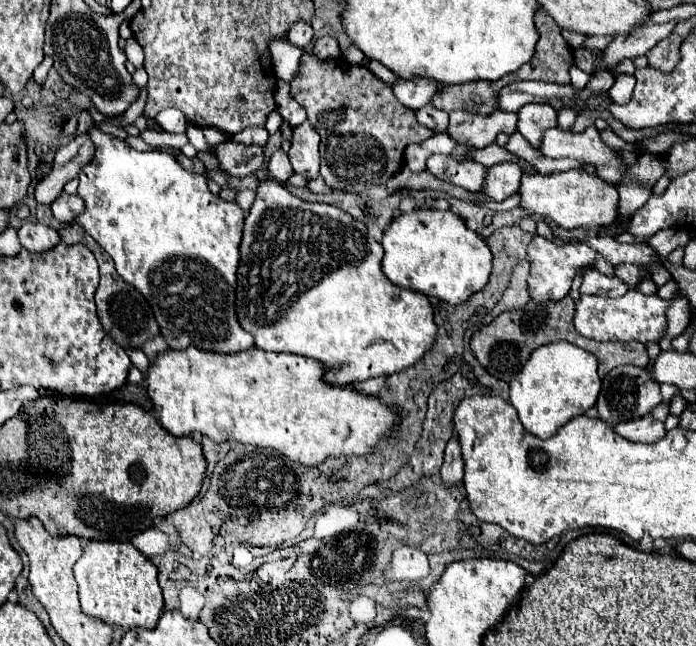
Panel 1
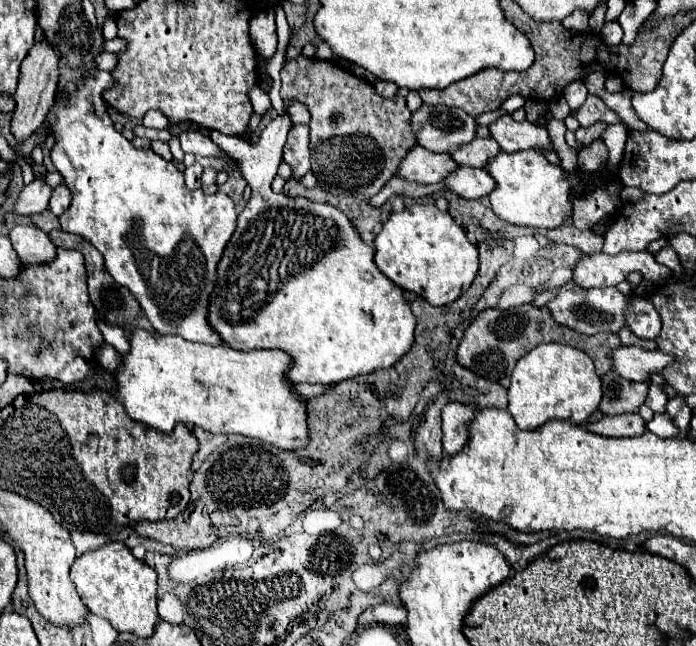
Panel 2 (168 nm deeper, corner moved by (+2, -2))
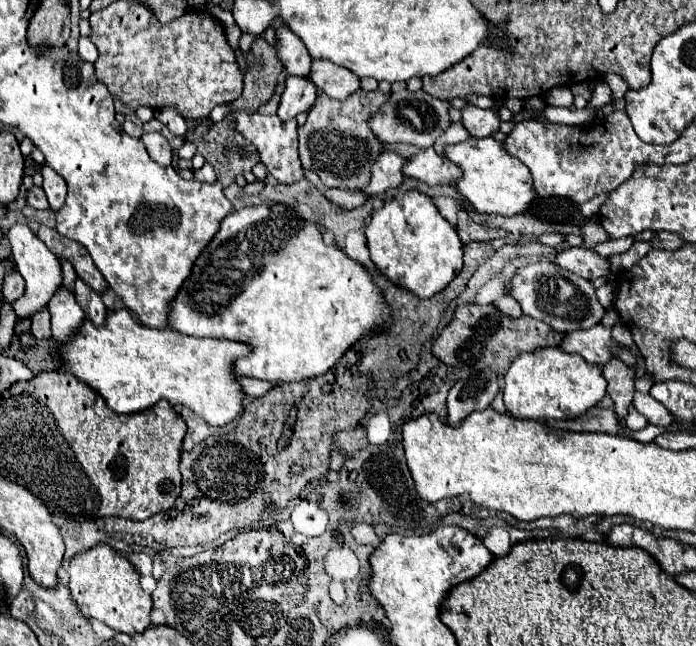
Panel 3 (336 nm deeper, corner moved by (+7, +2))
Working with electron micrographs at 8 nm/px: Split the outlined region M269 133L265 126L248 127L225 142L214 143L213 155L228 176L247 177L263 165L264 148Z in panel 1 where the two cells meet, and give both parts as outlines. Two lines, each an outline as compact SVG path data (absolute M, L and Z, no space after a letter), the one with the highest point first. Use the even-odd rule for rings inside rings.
M265 126L262 127L248 127L231 136L229 142L244 144L244 145L266 145L269 133Z
M227 140L214 143L214 146L213 155L228 176L247 177L256 173L265 161L264 148L260 145L244 145Z

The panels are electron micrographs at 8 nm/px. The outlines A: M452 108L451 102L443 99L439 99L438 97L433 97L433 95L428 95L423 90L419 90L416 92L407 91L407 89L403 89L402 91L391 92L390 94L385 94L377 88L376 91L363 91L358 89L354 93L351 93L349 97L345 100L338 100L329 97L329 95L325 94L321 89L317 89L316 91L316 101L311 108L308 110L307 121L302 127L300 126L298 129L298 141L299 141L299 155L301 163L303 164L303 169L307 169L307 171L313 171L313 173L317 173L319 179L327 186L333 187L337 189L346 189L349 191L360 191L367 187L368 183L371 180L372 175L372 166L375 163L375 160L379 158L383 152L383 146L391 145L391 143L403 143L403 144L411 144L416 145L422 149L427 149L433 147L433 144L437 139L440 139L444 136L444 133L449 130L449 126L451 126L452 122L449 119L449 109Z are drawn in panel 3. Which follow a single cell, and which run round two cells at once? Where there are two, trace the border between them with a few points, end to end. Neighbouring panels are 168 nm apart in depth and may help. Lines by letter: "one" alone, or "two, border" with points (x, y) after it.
A: two, border (390, 94), (389, 98), (369, 120), (371, 130), (383, 144)

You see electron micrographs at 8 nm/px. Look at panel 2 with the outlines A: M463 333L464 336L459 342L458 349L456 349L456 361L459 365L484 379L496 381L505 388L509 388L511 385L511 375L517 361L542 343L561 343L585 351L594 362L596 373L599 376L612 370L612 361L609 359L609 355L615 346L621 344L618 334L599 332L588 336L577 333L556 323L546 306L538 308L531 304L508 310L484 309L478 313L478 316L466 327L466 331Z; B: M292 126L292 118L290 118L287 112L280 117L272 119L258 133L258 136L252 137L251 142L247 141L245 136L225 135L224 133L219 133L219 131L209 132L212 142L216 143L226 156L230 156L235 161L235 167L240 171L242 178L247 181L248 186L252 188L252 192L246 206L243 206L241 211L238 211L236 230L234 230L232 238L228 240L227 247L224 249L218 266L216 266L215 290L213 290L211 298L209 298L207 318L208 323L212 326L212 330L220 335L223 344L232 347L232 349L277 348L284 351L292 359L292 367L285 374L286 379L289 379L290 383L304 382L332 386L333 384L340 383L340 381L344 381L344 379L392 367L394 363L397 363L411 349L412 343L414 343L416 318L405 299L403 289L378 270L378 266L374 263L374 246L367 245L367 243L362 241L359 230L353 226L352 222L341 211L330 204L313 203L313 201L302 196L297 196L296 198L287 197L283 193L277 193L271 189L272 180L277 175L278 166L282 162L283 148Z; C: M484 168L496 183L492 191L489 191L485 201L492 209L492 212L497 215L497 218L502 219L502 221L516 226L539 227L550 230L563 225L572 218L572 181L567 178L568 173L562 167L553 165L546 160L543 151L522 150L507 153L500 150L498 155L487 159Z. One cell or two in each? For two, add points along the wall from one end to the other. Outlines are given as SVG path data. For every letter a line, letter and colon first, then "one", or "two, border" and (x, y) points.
A: one
B: one
C: one

